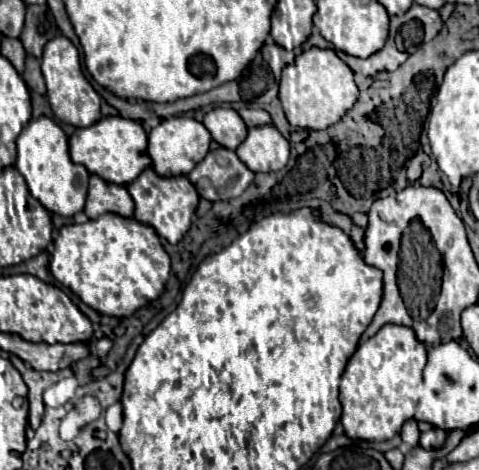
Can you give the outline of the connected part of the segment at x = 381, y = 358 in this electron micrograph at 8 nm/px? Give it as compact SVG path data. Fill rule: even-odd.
M386 324L376 336L362 342L354 356L348 360L340 382L340 402L342 402L342 426L346 436L358 440L390 440L406 420L414 416L414 410L422 394L422 370L426 366L426 346L420 342L412 328L402 324Z

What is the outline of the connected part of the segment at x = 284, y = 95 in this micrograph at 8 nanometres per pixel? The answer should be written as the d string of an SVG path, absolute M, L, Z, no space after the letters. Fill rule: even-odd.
M310 48L296 56L296 62L284 66L278 83L279 99L292 126L324 130L338 122L356 102L358 88L352 70L330 48Z

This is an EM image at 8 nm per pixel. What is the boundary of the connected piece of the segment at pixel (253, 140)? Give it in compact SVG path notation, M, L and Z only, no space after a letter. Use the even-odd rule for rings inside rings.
M264 124L248 130L248 136L236 148L236 154L250 170L270 172L286 166L290 144L274 124Z

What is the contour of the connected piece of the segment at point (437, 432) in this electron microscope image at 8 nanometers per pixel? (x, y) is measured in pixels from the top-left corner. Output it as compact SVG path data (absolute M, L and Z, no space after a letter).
M432 428L420 436L420 446L422 448L432 448L432 450L442 450L448 440L448 430L442 428Z

